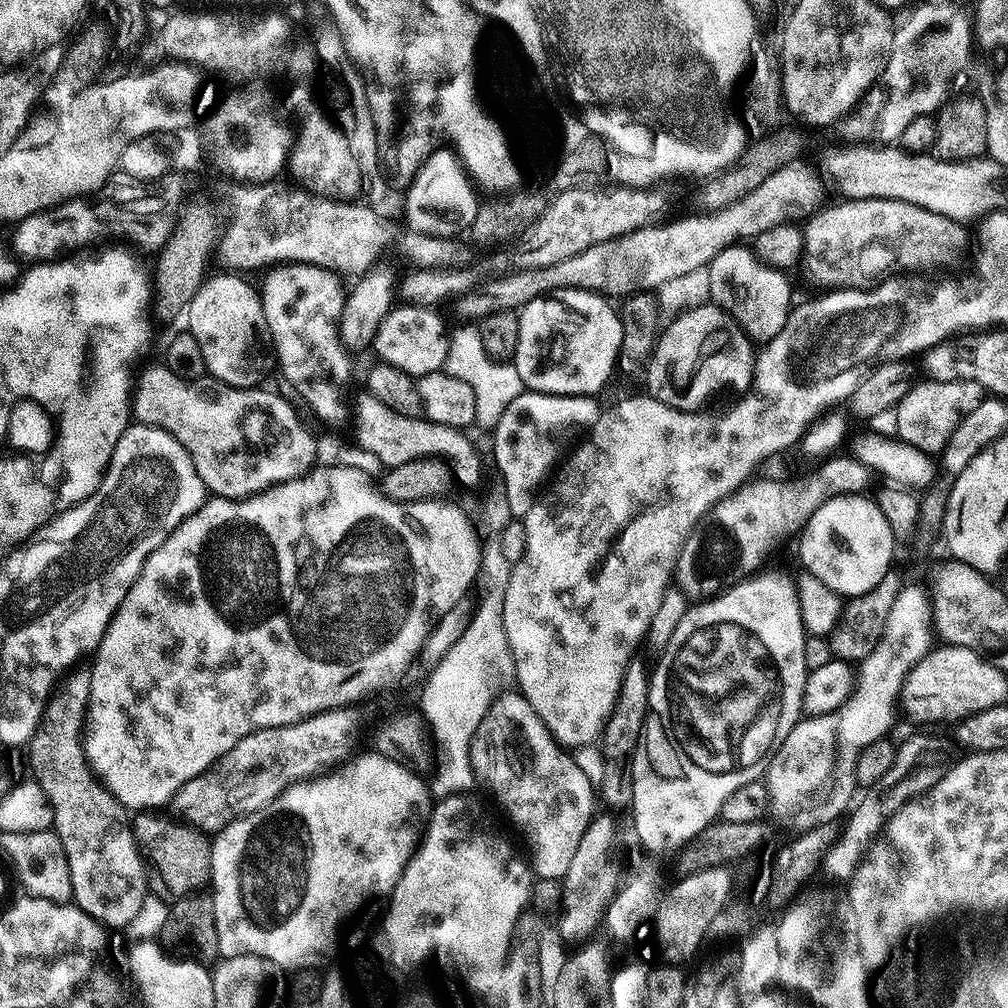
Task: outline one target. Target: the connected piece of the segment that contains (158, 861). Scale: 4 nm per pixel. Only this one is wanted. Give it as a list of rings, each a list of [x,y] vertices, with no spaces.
[[[140,810],[131,817],[130,823],[132,832],[136,835],[136,845],[140,847],[141,853],[146,861],[147,867],[150,869],[150,888],[157,896],[167,898],[169,901],[175,902],[182,896],[195,893],[203,882],[209,879],[210,869],[212,867],[212,850],[210,840],[205,833],[198,828],[193,828],[187,822],[181,822],[179,819],[171,820],[168,816],[160,816],[156,810]]]

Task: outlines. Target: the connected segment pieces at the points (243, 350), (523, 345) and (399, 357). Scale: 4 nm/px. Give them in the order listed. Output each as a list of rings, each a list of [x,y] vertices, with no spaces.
[[[209,275],[201,284],[194,298],[188,303],[187,331],[198,338],[198,347],[202,349],[202,358],[206,358],[206,372],[213,380],[221,380],[235,388],[255,388],[261,383],[264,371],[274,360],[274,349],[266,326],[266,314],[262,310],[260,293],[251,288],[240,276],[212,276]]]
[[[556,288],[547,294],[541,294],[526,302],[524,307],[519,309],[518,315],[518,346],[516,347],[516,355],[514,363],[518,374],[522,378],[525,389],[530,392],[545,392],[551,396],[590,396],[595,397],[596,391],[611,378],[612,372],[617,367],[619,358],[619,350],[622,346],[623,328],[620,321],[620,313],[615,307],[611,308],[609,301],[597,294],[597,292],[588,292],[584,288]]]
[[[400,302],[382,318],[376,327],[376,333],[372,335],[370,343],[371,351],[376,351],[375,359],[382,364],[389,364],[398,370],[402,370],[411,376],[425,376],[431,372],[439,372],[444,366],[444,353],[446,351],[446,328],[444,332],[444,320],[436,313],[437,309],[425,306],[420,302]]]

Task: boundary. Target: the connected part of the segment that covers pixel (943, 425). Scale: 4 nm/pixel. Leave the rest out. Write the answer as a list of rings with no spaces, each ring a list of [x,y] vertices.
[[[931,378],[924,380],[922,384],[915,383],[906,394],[906,398],[902,398],[896,404],[895,435],[922,452],[940,454],[950,442],[954,430],[958,429],[959,423],[985,400],[986,393],[984,388],[978,386],[978,382],[973,380],[951,380],[950,382]]]

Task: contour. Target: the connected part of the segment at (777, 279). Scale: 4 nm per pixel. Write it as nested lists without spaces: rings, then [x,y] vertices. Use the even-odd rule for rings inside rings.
[[[743,243],[729,244],[709,262],[706,269],[708,292],[712,295],[709,297],[731,313],[749,340],[767,342],[780,333],[782,326],[786,326],[788,314],[794,307],[789,273],[766,263],[751,247],[743,248],[740,244]]]

